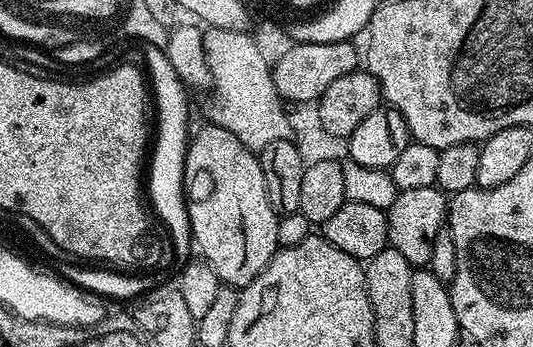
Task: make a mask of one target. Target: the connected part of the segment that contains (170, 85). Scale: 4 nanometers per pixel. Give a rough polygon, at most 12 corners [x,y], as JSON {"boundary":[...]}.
{"boundary":[[148,45],[159,131],[145,186],[175,254],[193,254],[183,169],[188,87]]}

